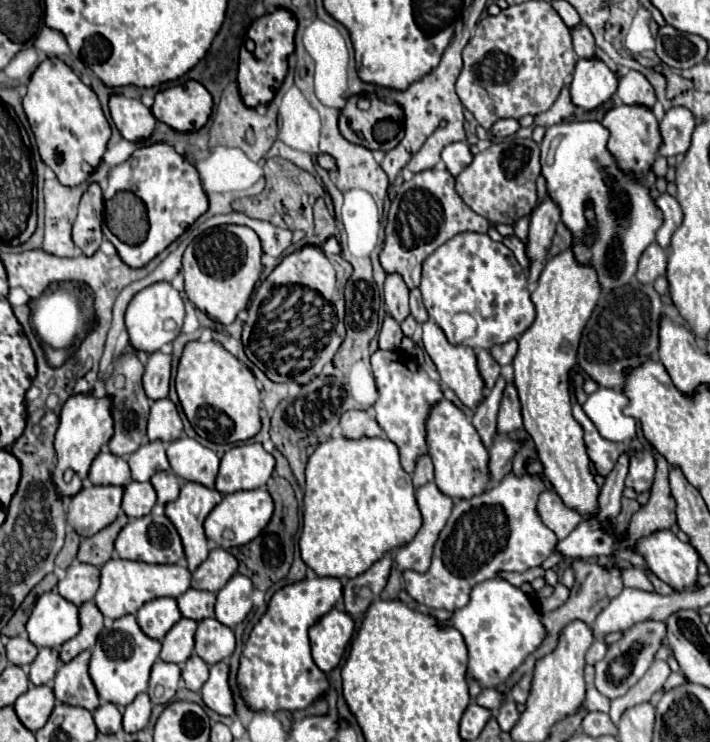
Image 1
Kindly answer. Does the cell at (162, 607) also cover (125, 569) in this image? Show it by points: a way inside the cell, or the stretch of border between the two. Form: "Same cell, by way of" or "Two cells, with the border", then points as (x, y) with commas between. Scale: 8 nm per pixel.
Two cells, with the border (136, 615), (138, 613), (138, 610), (146, 602), (152, 601), (154, 600), (154, 598), (170, 597), (176, 599)

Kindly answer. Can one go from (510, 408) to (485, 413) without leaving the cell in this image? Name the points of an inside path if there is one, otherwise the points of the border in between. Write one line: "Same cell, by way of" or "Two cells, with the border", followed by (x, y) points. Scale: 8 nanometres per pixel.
Two cells, with the border (498, 436), (496, 428), (497, 415), (500, 409), (502, 396), (504, 395), (504, 390), (506, 389), (507, 383)

